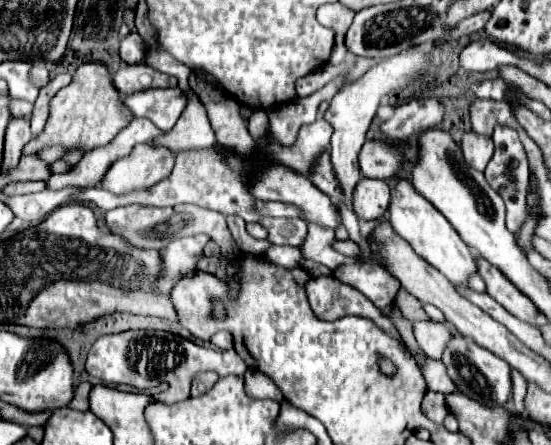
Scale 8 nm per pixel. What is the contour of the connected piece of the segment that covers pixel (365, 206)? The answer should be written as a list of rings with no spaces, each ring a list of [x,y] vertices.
[[[361,178],[353,190],[351,210],[359,220],[375,220],[389,208],[389,186],[383,180]]]

